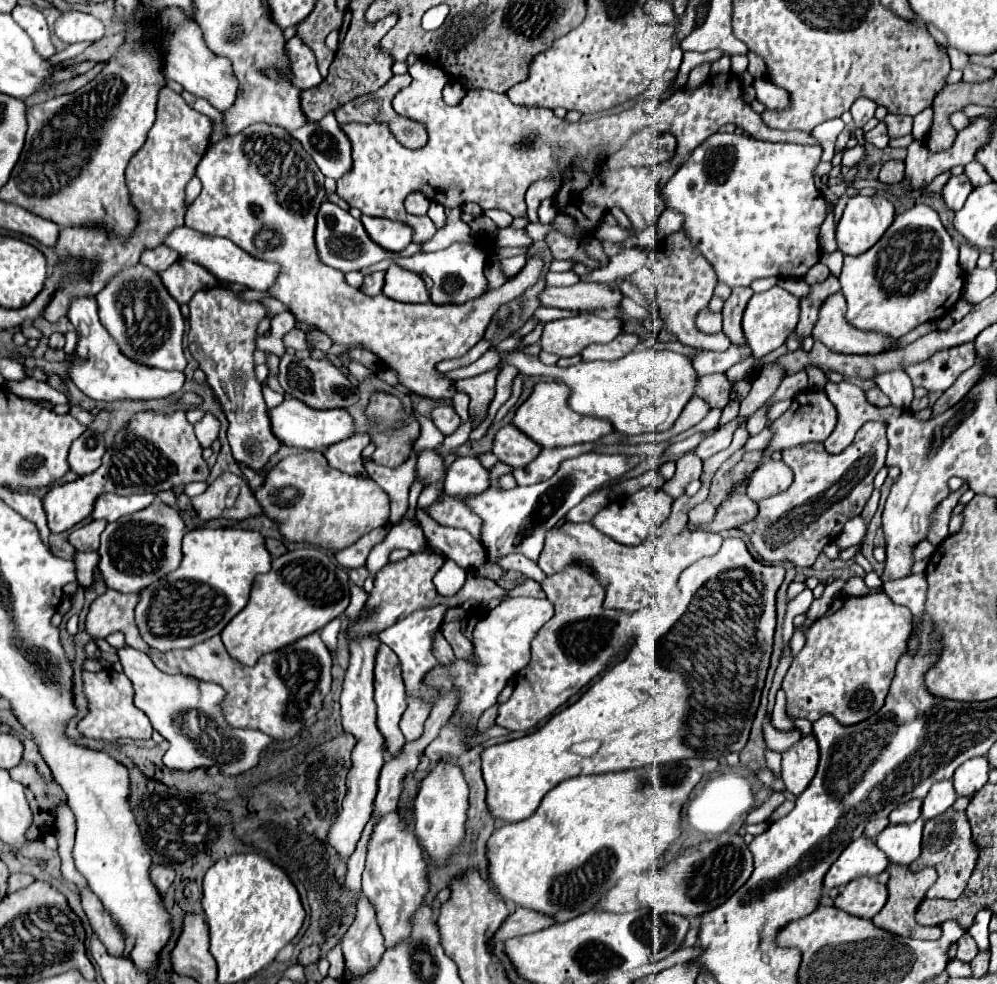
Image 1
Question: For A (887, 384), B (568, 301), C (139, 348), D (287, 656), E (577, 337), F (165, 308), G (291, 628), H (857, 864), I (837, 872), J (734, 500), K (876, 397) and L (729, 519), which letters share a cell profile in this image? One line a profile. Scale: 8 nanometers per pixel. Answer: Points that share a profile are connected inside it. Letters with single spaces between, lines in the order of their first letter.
A
B
C F
D
E
G
H I
J L
K

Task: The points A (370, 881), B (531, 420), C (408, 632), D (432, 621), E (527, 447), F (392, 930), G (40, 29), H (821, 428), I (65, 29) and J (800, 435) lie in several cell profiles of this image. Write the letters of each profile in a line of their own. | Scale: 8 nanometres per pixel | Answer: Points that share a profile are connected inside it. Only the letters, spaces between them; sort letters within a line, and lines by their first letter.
A F
B
C D
E
G
H J
I

